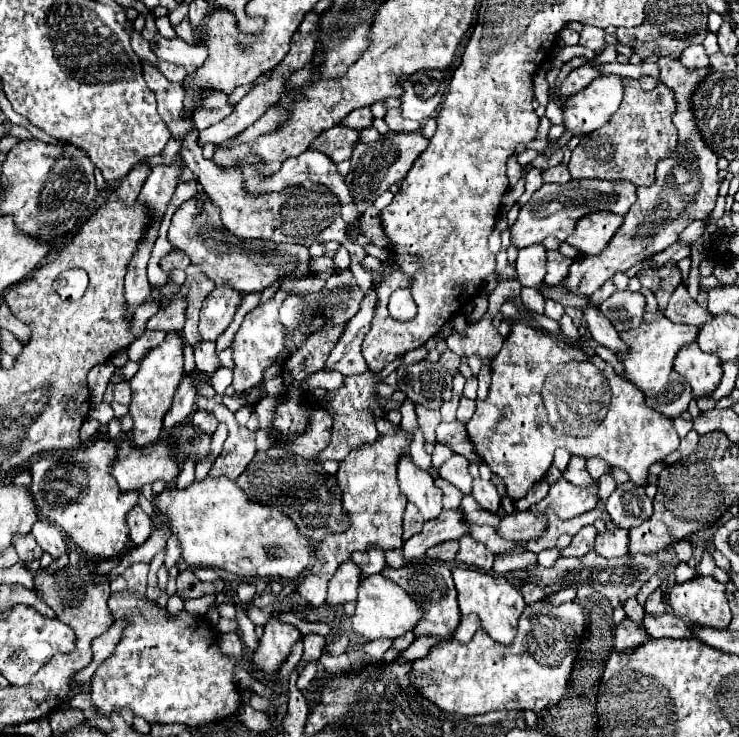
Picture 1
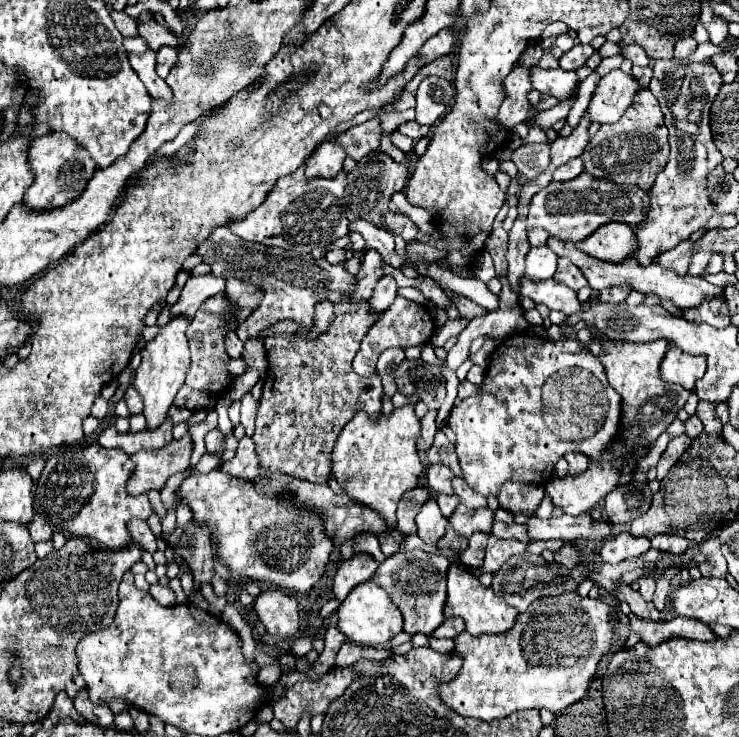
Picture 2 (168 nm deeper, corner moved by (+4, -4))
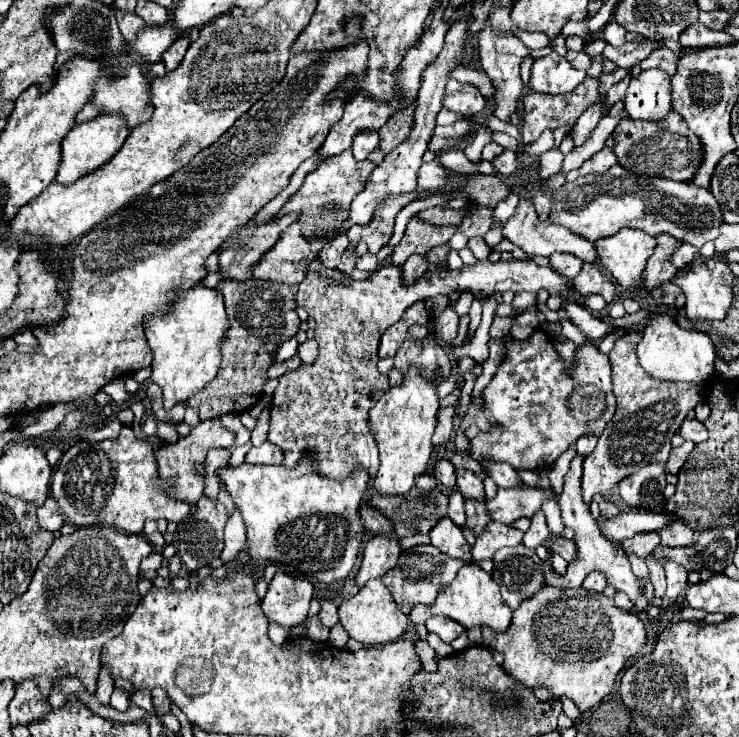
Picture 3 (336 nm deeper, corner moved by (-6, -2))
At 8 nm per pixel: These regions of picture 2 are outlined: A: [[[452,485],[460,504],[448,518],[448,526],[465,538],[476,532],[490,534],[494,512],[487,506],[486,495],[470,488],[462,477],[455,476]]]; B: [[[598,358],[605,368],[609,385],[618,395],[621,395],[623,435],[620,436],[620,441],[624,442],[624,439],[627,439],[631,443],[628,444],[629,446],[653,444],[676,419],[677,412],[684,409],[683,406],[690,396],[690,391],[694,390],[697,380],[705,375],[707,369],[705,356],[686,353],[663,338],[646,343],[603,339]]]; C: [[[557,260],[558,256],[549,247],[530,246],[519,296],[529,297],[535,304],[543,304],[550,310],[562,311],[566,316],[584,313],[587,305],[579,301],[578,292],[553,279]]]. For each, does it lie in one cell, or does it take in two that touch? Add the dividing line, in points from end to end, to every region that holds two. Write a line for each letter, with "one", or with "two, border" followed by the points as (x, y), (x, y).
A: two, border (460, 504), (464, 504), (469, 508), (486, 506)
B: two, border (671, 345), (659, 365), (660, 376), (664, 380), (680, 384), (689, 391)
C: two, border (524, 276), (536, 281), (549, 277), (552, 278)

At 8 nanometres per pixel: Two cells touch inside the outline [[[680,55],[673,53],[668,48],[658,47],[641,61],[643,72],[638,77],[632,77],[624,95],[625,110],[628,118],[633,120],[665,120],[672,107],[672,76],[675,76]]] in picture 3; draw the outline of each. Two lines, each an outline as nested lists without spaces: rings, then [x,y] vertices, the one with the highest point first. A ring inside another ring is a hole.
[[[658,47],[652,53],[641,61],[641,69],[649,70],[652,68],[665,71],[670,76],[675,76],[680,55],[673,53],[668,48]]]
[[[652,68],[632,77],[624,95],[625,110],[633,120],[665,120],[672,107],[672,76]]]

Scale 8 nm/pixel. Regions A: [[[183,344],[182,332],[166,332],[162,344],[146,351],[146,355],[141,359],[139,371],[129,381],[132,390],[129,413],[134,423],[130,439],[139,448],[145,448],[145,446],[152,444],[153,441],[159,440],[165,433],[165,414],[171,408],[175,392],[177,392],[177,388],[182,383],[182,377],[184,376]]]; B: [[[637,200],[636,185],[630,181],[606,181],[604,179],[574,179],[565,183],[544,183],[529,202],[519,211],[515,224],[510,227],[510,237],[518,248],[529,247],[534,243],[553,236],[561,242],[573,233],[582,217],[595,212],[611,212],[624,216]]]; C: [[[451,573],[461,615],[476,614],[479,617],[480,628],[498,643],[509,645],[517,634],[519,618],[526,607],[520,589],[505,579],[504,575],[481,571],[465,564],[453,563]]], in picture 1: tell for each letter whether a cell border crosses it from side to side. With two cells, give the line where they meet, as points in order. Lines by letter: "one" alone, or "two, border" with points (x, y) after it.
A: one
B: one
C: one

